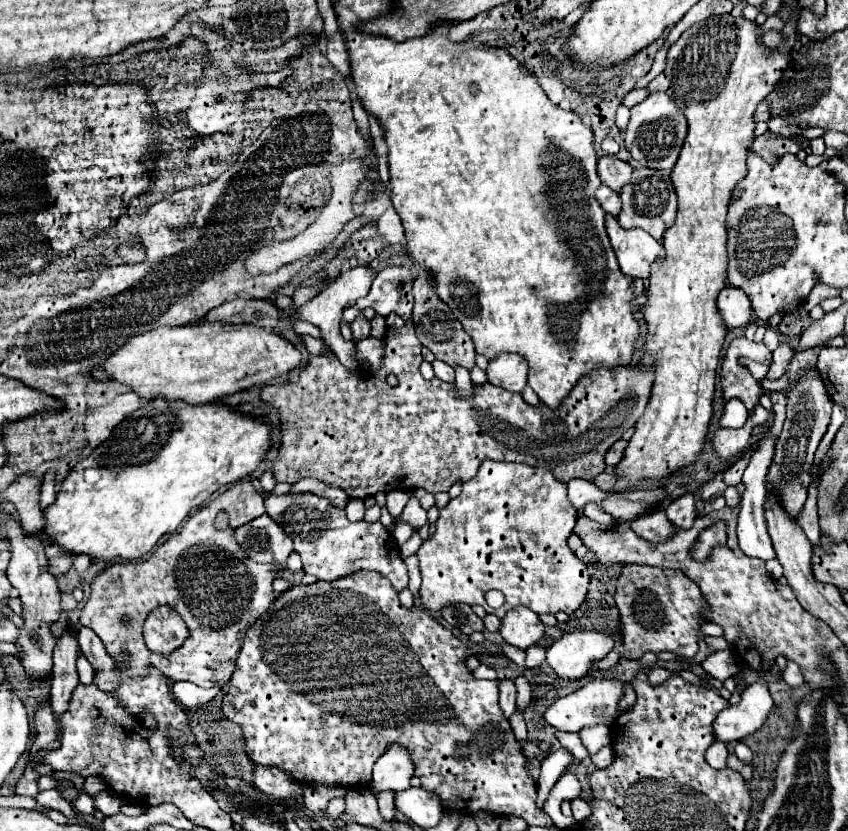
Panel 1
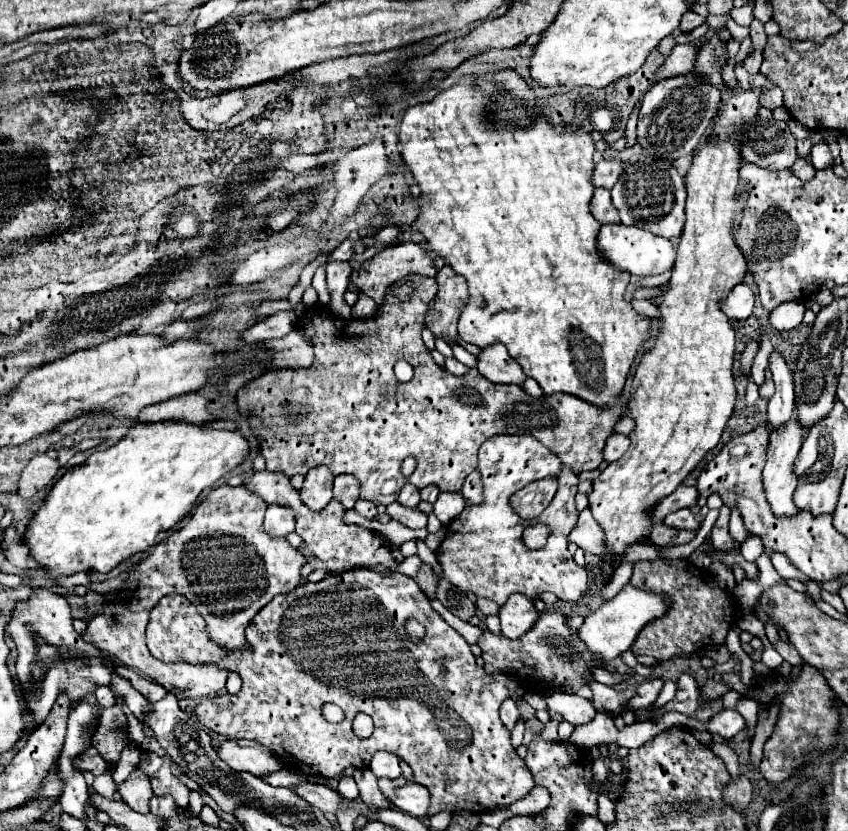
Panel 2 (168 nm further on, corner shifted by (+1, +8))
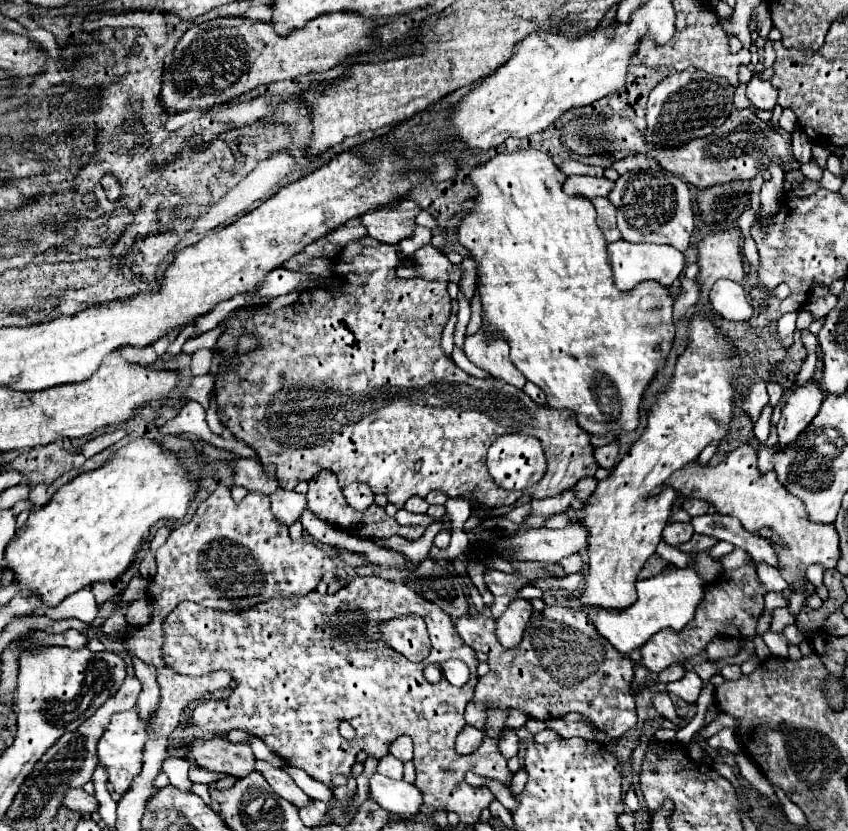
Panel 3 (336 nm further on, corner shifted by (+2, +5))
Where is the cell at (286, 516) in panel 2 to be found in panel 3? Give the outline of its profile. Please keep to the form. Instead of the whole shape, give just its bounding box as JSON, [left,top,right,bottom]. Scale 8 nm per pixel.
[271,490,307,526]

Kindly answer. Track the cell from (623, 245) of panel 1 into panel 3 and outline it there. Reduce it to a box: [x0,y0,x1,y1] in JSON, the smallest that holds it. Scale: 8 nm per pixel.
[611,240,685,292]

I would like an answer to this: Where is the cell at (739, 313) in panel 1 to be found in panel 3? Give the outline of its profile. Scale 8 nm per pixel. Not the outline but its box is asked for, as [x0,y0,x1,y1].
[709,280,753,322]

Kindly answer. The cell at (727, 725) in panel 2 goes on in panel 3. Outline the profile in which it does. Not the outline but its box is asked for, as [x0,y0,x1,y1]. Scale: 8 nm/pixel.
[709,728,741,752]

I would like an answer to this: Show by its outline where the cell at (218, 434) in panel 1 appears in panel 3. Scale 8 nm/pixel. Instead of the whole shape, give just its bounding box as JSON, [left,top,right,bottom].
[5,440,197,608]

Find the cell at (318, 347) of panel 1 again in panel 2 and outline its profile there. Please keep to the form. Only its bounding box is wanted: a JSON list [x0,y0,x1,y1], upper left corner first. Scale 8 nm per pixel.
[266,329,314,369]

